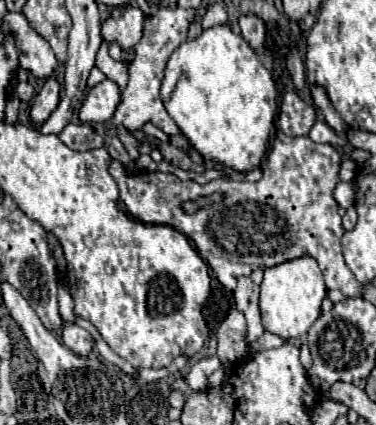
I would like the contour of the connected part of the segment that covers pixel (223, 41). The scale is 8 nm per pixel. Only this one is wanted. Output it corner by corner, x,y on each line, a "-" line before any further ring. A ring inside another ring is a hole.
212,26
174,50
164,72
160,98
170,118
202,156
238,172
260,166
278,110
276,86
258,54
230,26

